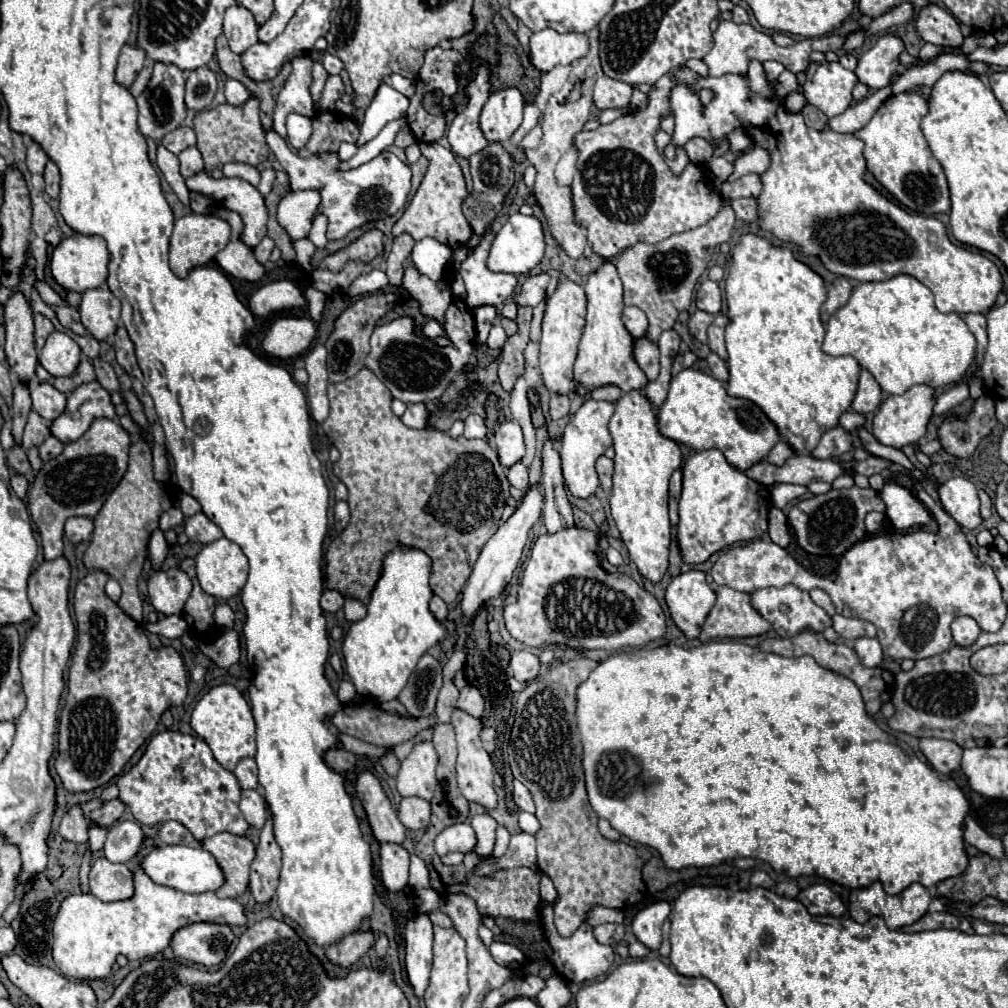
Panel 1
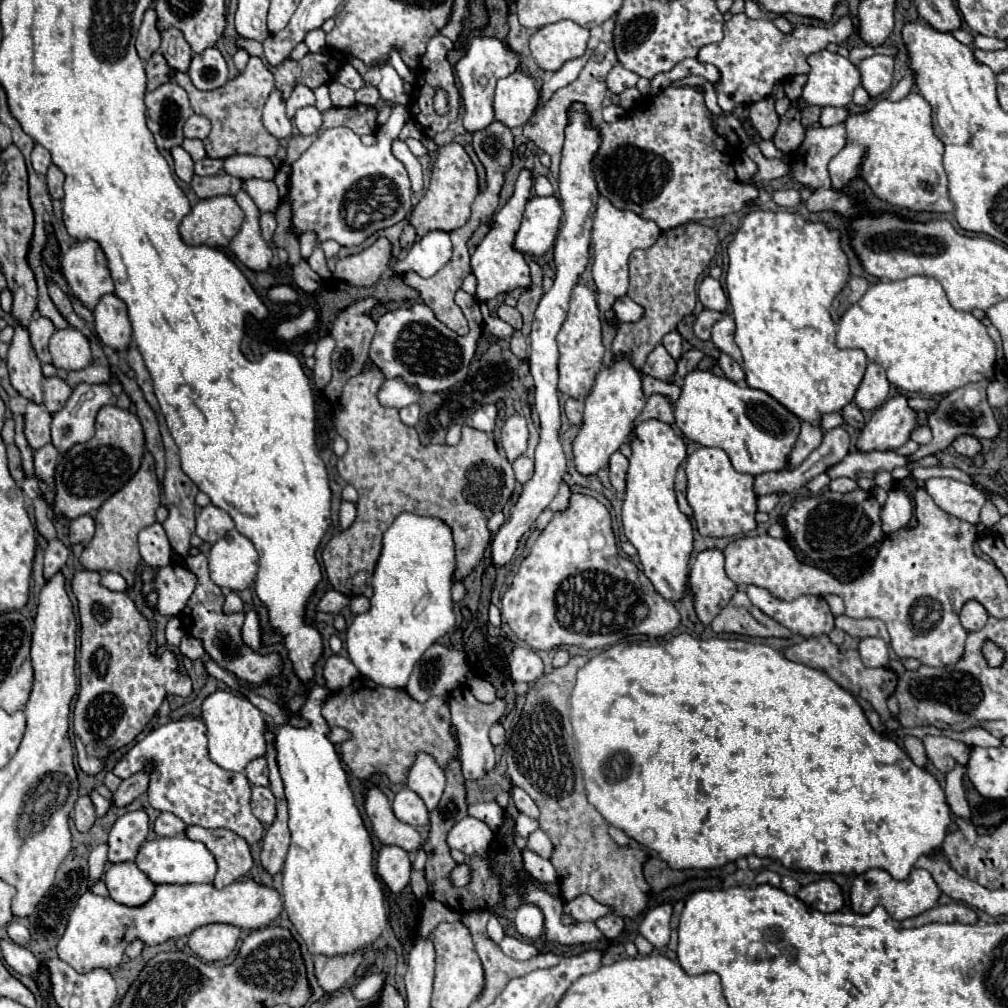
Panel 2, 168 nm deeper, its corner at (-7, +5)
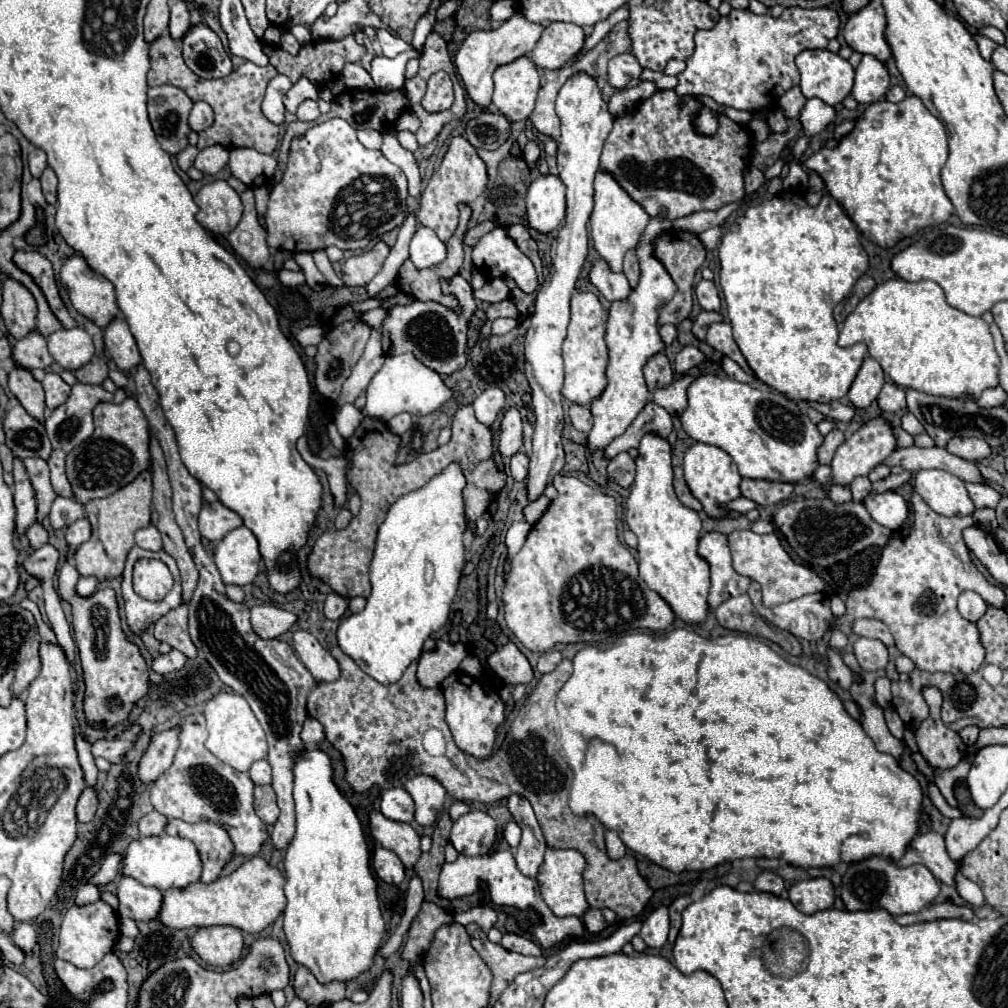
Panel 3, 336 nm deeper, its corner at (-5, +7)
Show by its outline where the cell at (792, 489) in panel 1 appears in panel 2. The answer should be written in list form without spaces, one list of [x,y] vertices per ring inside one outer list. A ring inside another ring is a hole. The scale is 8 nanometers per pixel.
[[[822,473],[822,475],[816,475],[816,479],[810,479],[810,481],[806,483],[806,489],[808,489],[810,493],[820,493],[828,483],[830,483],[830,477],[828,477],[826,473]]]

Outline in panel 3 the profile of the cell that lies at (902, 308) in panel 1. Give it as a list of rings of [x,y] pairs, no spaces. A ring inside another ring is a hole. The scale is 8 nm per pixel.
[[[890,279],[876,285],[874,291],[858,303],[858,307],[846,317],[842,325],[838,345],[848,347],[854,343],[866,343],[870,357],[874,357],[884,373],[904,389],[916,389],[922,393],[952,399],[966,395],[978,401],[984,389],[998,385],[1000,357],[996,355],[988,323],[980,317],[972,317],[960,309],[950,307],[944,299],[942,287],[934,281],[910,283],[904,279]]]

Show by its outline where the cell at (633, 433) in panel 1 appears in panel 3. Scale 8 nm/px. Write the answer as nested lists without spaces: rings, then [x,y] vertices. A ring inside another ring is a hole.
[[[646,435],[638,447],[636,479],[628,497],[628,527],[638,537],[638,565],[640,577],[656,591],[672,611],[690,625],[702,623],[708,617],[710,565],[698,555],[700,517],[696,511],[684,507],[672,487],[672,449],[666,439]]]

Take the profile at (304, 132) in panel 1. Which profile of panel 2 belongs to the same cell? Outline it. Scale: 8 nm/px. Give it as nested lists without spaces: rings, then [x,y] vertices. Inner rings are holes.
[[[302,107],[294,115],[294,125],[302,135],[314,135],[322,127],[322,113],[316,107]]]

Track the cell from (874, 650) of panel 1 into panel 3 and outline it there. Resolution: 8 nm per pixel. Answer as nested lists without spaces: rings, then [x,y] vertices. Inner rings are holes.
[[[866,637],[856,639],[854,655],[862,671],[880,671],[888,665],[888,649],[878,639],[866,639]]]

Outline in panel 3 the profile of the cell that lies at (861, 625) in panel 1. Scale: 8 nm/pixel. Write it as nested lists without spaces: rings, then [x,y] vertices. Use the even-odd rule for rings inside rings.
[[[858,619],[854,623],[854,633],[860,635],[860,637],[870,637],[870,639],[878,639],[882,641],[886,647],[894,645],[894,639],[892,639],[892,633],[890,629],[878,621],[878,619]]]

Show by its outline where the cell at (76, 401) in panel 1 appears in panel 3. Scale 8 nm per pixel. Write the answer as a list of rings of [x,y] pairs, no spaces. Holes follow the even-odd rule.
[[[76,383],[72,387],[72,393],[70,397],[66,399],[66,403],[62,403],[60,407],[56,407],[52,411],[52,415],[46,419],[46,431],[48,431],[48,437],[52,441],[52,457],[48,459],[48,465],[50,465],[50,481],[52,481],[52,487],[56,491],[56,495],[60,497],[68,497],[72,499],[74,493],[70,489],[70,481],[66,477],[66,469],[64,469],[64,461],[66,461],[66,455],[78,447],[82,441],[86,441],[92,433],[94,433],[94,423],[92,423],[92,409],[102,403],[102,401],[112,401],[112,393],[108,393],[106,389],[102,389],[100,385],[86,385],[86,383]]]

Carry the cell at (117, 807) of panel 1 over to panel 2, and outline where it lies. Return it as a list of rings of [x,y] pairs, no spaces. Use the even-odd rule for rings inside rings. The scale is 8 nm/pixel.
[[[148,771],[144,773],[136,773],[128,779],[124,779],[120,783],[120,787],[114,791],[114,797],[112,797],[112,803],[116,807],[126,807],[130,805],[136,797],[140,797],[144,791],[148,789]]]

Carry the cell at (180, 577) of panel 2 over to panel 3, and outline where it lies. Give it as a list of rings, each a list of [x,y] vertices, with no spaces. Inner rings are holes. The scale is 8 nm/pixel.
[[[132,547],[128,557],[126,557],[126,565],[124,565],[124,573],[122,573],[122,597],[124,597],[124,611],[126,611],[126,623],[130,627],[130,631],[134,635],[142,635],[152,623],[156,623],[162,615],[166,615],[168,611],[176,609],[182,599],[182,589],[180,589],[180,573],[176,567],[176,561],[166,553],[166,551],[146,551],[140,547]],[[148,557],[148,559],[162,559],[168,569],[174,575],[174,587],[172,591],[166,595],[166,599],[162,599],[160,603],[152,603],[152,601],[144,601],[142,597],[138,597],[132,589],[132,567],[138,559]]]

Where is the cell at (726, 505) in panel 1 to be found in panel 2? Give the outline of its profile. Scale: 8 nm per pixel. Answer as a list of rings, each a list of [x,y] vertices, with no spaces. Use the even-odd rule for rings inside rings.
[[[700,447],[686,459],[688,503],[694,511],[696,529],[704,537],[746,535],[758,527],[758,495],[754,493],[754,477],[738,473],[722,449]]]

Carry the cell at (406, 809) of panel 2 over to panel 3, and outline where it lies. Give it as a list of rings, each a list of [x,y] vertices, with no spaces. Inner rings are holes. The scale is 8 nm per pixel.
[[[402,787],[388,789],[380,801],[380,813],[384,813],[392,821],[410,823],[414,819],[414,801]]]

